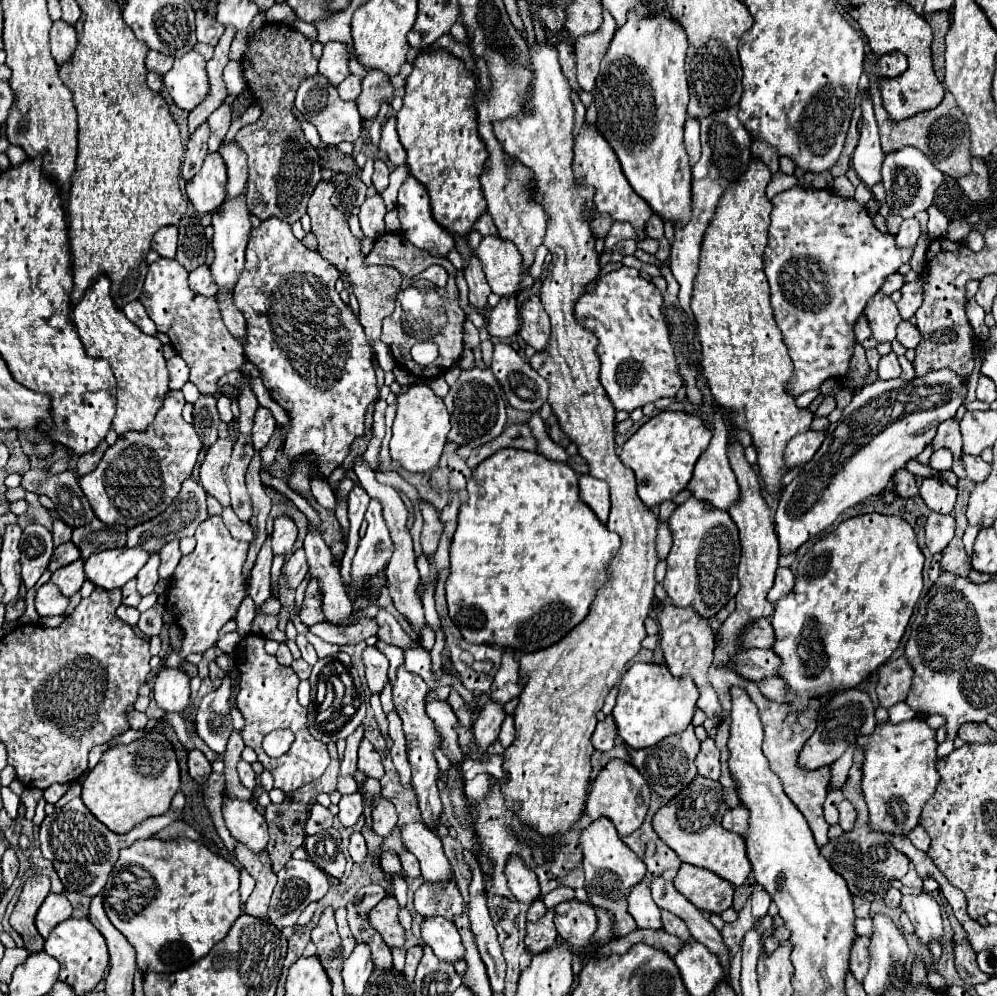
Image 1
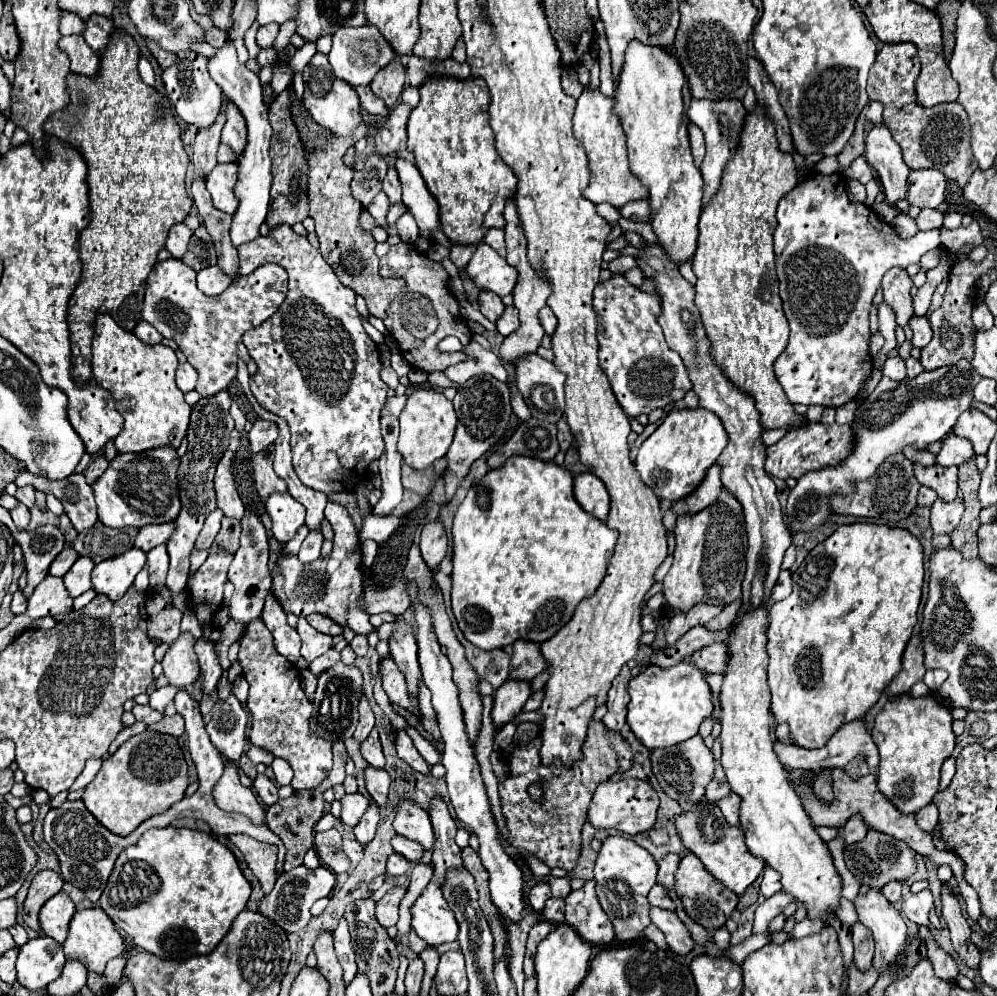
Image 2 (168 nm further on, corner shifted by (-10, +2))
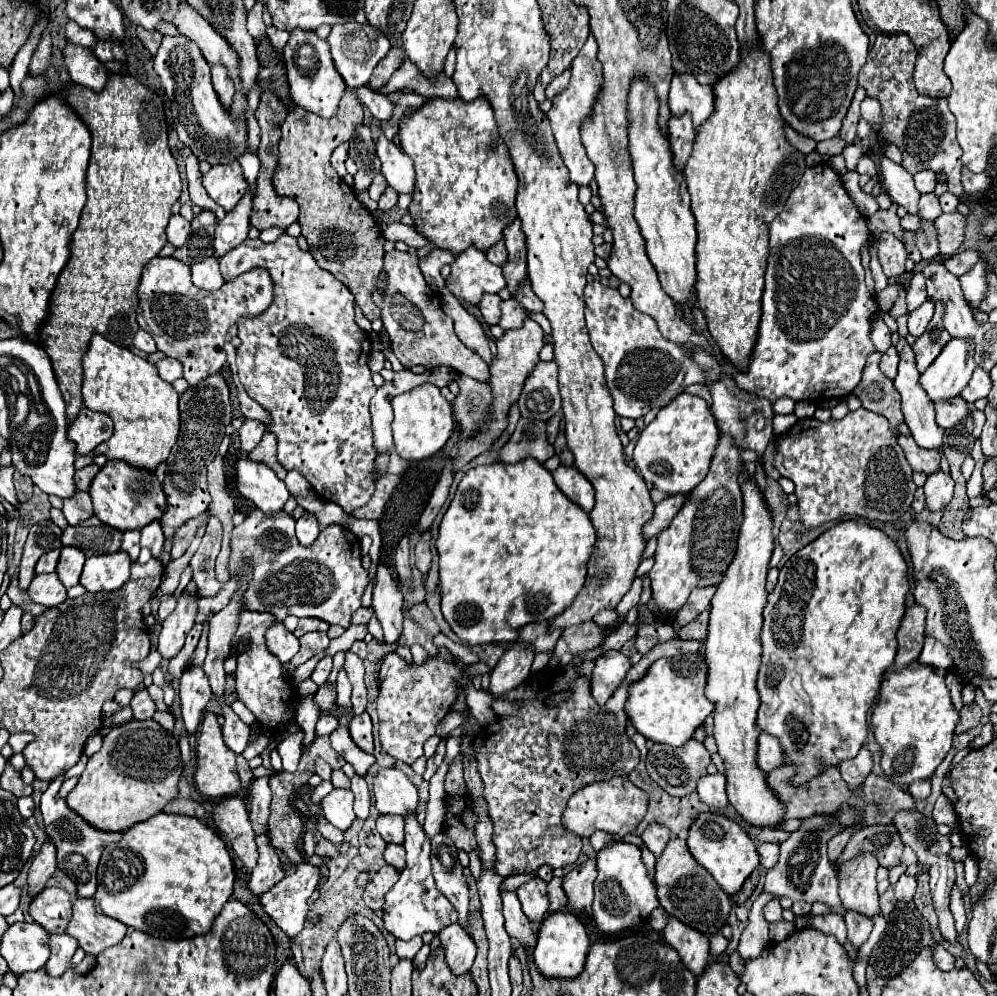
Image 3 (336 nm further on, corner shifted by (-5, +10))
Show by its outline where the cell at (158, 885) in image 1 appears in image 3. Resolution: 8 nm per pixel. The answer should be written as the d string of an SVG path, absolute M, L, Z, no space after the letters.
M157 813L151 819L127 829L119 843L111 843L103 849L97 879L99 883L93 899L95 907L103 915L119 919L127 927L145 931L153 937L187 939L203 935L211 929L213 919L219 915L225 901L229 901L233 893L235 871L225 841L199 819L187 815Z

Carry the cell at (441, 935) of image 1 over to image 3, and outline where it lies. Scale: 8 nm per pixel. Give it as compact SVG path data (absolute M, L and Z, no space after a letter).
M405 817L405 841L403 847L407 851L407 867L401 871L399 881L385 893L385 907L383 907L383 923L385 929L395 937L409 941L415 935L423 933L439 933L443 927L457 923L455 907L437 891L433 875L431 875L431 861L429 861L429 837L425 829L419 825L417 817Z

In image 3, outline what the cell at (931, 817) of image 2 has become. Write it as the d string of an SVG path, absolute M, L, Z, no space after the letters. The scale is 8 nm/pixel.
M913 781L909 785L909 793L917 799L927 799L931 793L931 783L929 781Z

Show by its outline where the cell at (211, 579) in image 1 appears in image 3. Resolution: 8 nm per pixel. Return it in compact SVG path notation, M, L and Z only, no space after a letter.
M189 667L181 681L179 681L179 701L181 701L181 715L187 729L187 735L191 737L203 717L205 705L211 701L211 687L207 681L207 675L201 667Z

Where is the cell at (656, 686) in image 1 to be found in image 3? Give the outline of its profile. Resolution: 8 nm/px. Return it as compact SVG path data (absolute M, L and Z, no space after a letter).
M681 655L671 659L659 659L649 667L649 673L631 685L625 711L639 733L655 743L667 743L673 747L683 745L695 733L695 729L713 713L715 705L705 697L707 663L703 655Z

